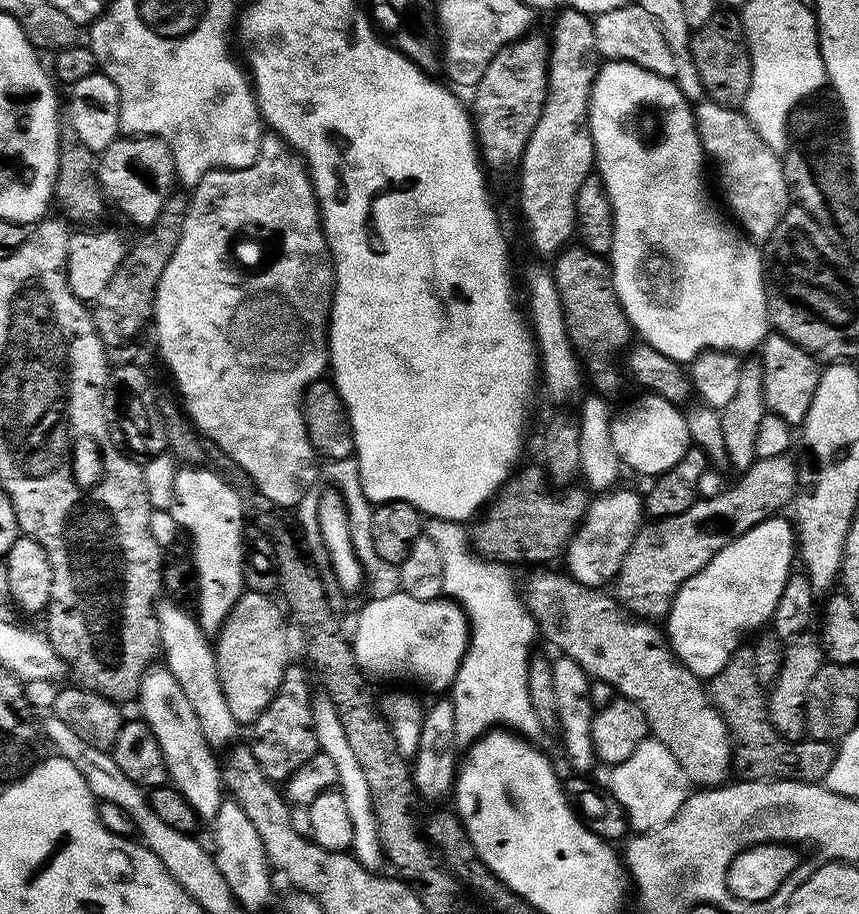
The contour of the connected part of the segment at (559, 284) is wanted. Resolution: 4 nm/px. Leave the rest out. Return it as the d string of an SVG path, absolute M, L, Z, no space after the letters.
M583 246L572 247L565 247L554 260L556 289L564 307L568 337L572 340L572 347L586 361L587 375L588 372L592 375L592 384L596 387L593 389L600 394L609 394L619 386L622 375L612 359L616 352L623 353L633 343L634 329L616 296L609 261Z

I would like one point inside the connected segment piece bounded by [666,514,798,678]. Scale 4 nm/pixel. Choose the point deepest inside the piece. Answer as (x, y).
(738, 589)

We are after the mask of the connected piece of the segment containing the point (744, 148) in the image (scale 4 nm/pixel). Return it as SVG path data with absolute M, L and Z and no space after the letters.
M709 99L697 103L694 111L700 141L707 159L711 163L713 160L716 163L717 170L720 171L720 184L724 187L724 196L728 199L729 206L732 207L733 213L731 212L731 215L735 217L739 227L749 237L757 238L756 236L761 236L761 238L767 238L771 236L774 226L778 226L785 208L789 207L790 204L790 193L788 184L784 180L784 165L781 157L772 152L770 146L759 137L743 111L734 108L723 108L721 104L716 104Z

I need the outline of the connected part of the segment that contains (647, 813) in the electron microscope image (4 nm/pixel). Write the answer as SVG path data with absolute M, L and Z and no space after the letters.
M645 738L634 754L615 765L611 772L610 791L624 807L628 823L637 833L653 832L670 822L690 795L690 785L682 766L678 766L678 758L674 758L674 754L655 738Z

